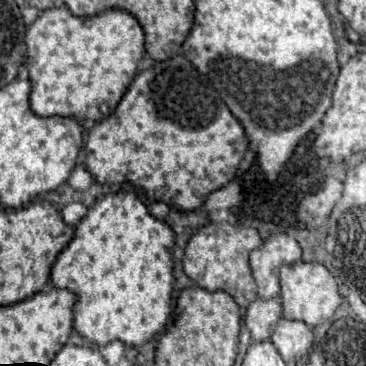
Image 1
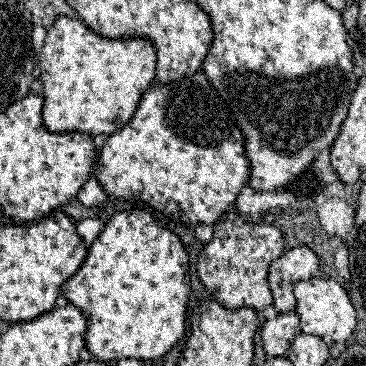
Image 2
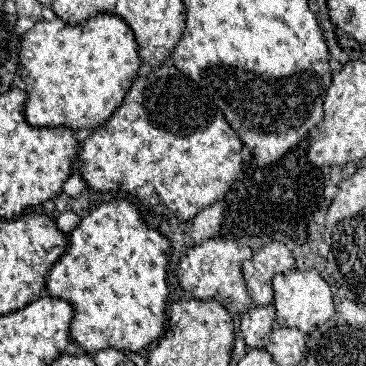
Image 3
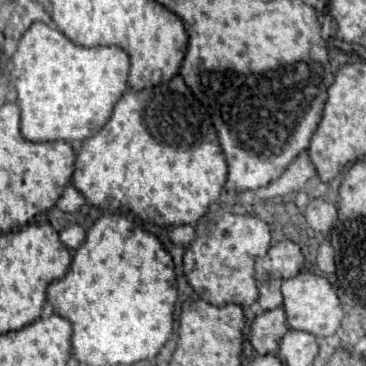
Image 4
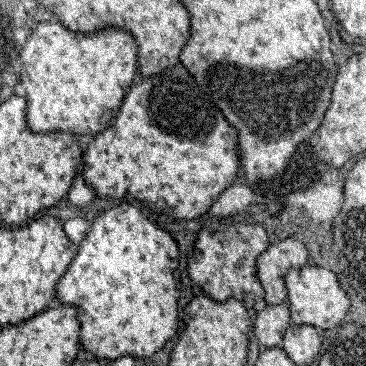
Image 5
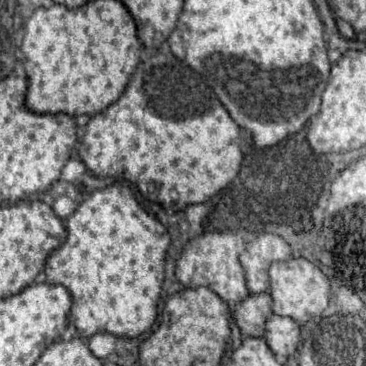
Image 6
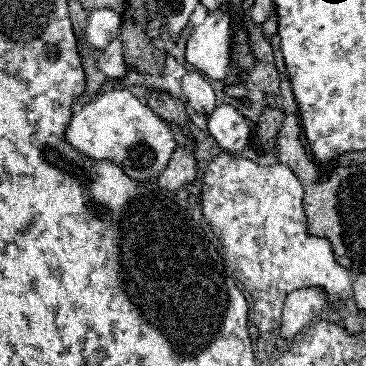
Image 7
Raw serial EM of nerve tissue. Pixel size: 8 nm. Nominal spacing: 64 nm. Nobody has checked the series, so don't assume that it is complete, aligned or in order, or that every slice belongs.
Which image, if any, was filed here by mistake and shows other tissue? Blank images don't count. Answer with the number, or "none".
7

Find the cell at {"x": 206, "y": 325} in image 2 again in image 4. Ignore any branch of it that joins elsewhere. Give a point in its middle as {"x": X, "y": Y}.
{"x": 210, "y": 353}

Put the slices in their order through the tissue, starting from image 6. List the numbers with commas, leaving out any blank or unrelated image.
6, 3, 1, 5, 2, 4

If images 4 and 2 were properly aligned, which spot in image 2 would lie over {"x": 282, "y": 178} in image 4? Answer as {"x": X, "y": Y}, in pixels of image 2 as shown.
{"x": 299, "y": 185}

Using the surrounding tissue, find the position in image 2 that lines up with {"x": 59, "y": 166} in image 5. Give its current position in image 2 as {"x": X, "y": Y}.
{"x": 77, "y": 162}

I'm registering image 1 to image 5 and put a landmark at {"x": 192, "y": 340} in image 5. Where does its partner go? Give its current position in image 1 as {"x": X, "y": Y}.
{"x": 180, "y": 334}

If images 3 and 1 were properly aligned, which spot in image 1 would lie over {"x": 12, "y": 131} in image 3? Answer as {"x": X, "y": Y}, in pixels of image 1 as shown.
{"x": 22, "y": 118}

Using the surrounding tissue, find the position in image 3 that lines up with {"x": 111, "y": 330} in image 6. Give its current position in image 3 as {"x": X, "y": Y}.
{"x": 118, "y": 340}

